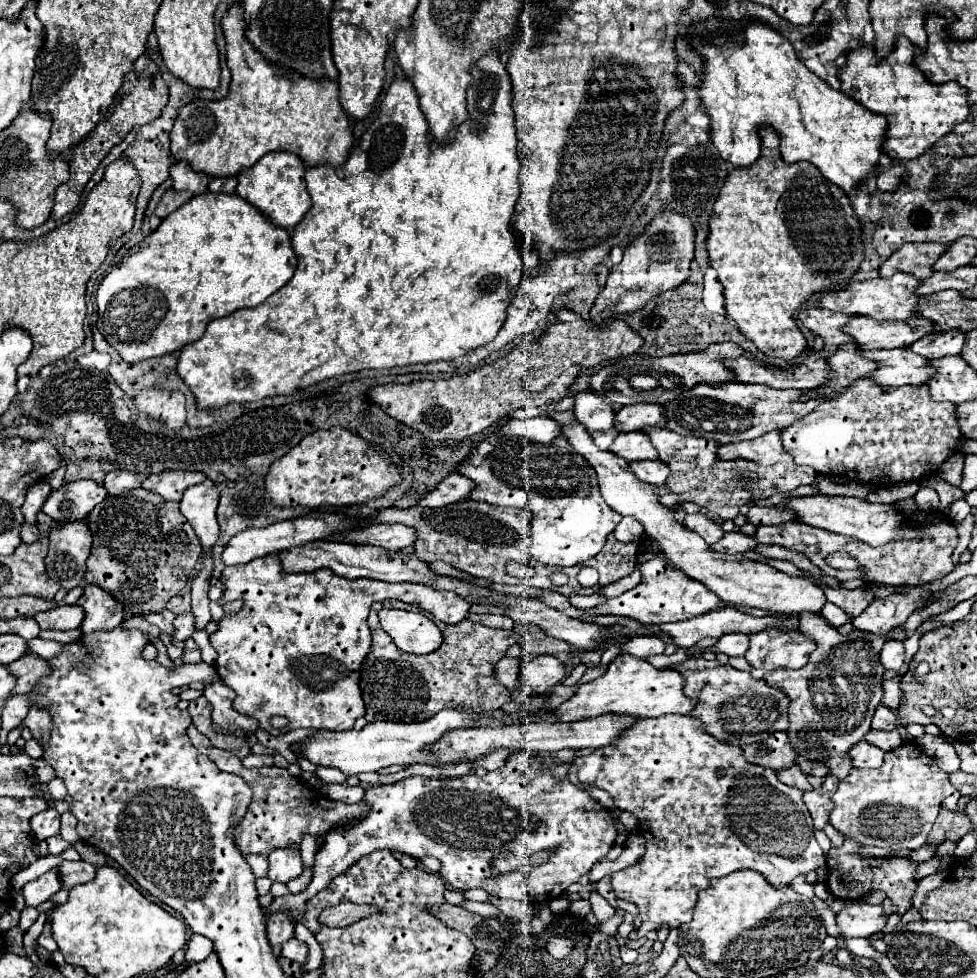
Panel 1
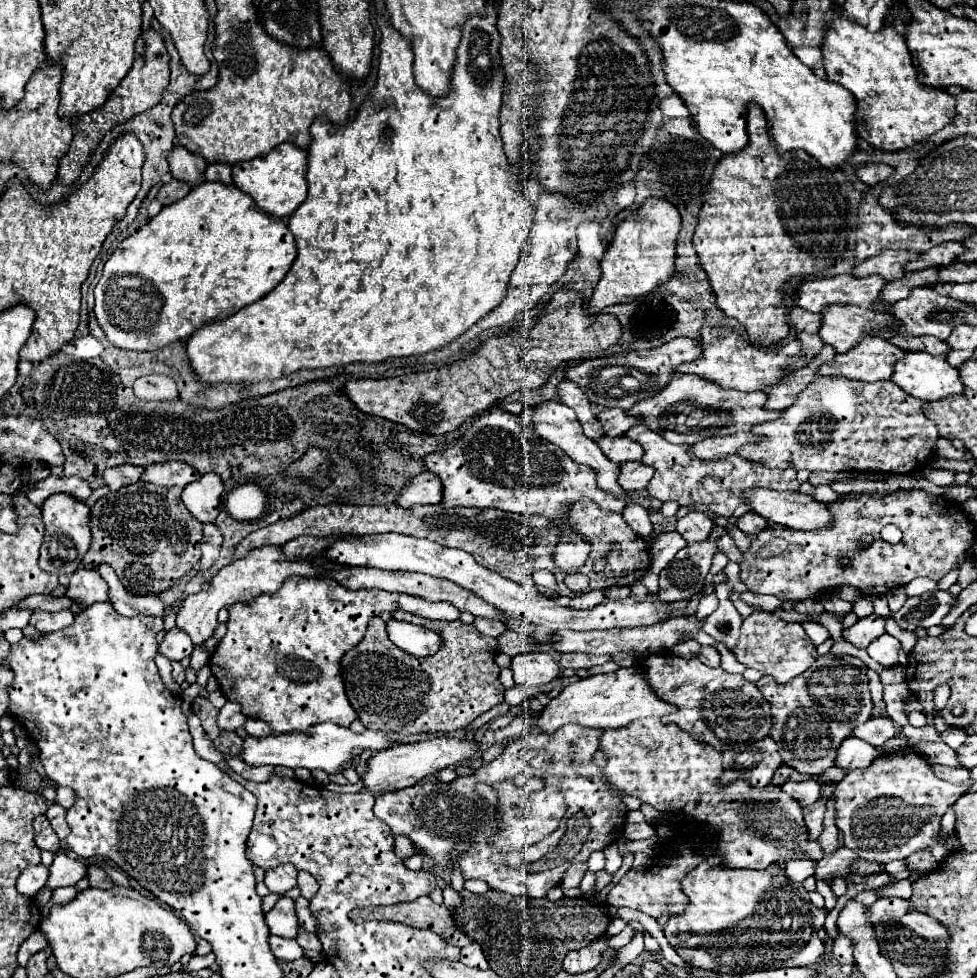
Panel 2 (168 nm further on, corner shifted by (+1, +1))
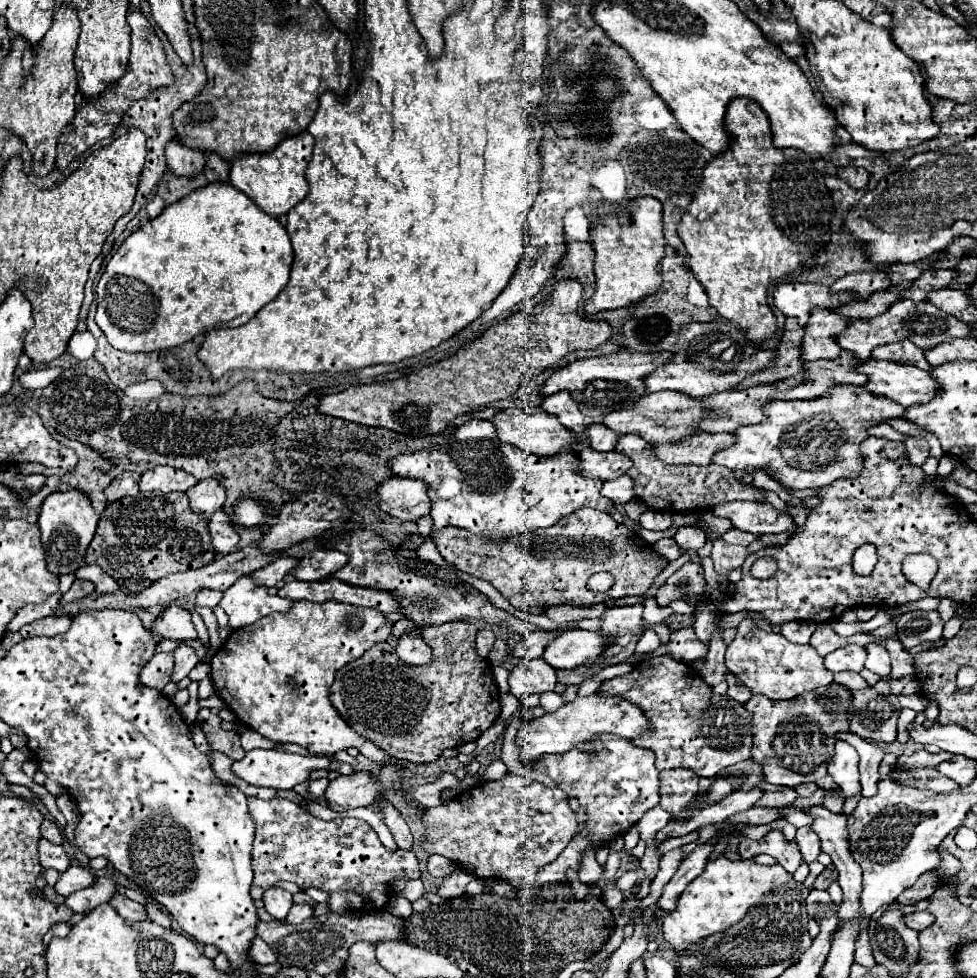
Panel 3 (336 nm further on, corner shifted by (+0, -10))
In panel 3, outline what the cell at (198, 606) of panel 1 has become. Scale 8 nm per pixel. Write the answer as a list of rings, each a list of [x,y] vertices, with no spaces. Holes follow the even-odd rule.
[[[219,509],[209,519],[209,531],[211,531],[211,539],[213,539],[213,545],[219,555],[231,553],[239,543],[239,533],[237,533],[231,517],[223,509]]]

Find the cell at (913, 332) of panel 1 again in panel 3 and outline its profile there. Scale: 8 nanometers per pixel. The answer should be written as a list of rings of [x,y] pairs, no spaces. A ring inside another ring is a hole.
[[[811,309],[811,321],[805,325],[801,357],[803,361],[817,359],[835,359],[841,353],[841,347],[833,339],[847,325],[847,319],[833,313],[831,309]]]

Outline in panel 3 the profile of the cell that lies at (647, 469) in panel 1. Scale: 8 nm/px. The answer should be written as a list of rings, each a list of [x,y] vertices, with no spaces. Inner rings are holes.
[[[623,475],[623,477],[615,479],[615,481],[605,481],[601,493],[603,493],[603,497],[611,499],[615,505],[629,503],[629,501],[635,497],[633,479],[631,479],[629,475]]]

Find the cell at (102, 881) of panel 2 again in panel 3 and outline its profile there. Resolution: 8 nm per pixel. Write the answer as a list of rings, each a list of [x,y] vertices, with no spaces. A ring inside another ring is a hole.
[[[115,895],[109,903],[115,905],[117,913],[127,921],[149,921],[149,917],[145,913],[145,907],[141,903],[135,903],[135,901],[127,899],[125,895]]]

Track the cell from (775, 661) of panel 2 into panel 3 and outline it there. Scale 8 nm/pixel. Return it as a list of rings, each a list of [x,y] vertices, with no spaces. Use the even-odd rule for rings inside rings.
[[[751,619],[741,621],[737,637],[727,647],[725,665],[745,687],[751,689],[751,693],[761,693],[771,701],[795,699],[833,681],[833,673],[825,669],[823,657],[811,645],[795,645],[783,635],[765,633],[757,629]],[[749,633],[753,633],[753,637],[749,637]]]

